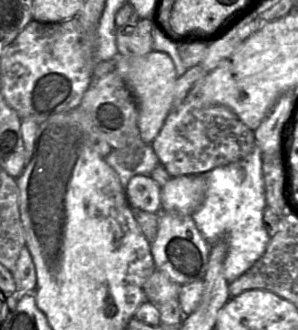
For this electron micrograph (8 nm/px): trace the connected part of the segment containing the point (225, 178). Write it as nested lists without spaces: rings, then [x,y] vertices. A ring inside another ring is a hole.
[[[256,147],[245,158],[216,167],[204,175],[207,181],[206,194],[202,205],[192,217],[197,229],[210,246],[218,241],[227,244],[224,275],[227,282],[231,283],[262,257],[270,241],[263,223],[266,195],[262,174],[262,153]]]

